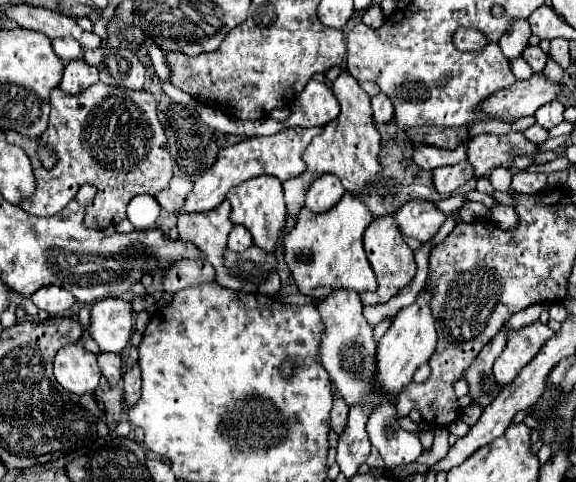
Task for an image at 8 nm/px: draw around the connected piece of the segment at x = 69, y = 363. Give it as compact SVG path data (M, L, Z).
M68 344L54 358L54 376L64 390L74 394L94 394L102 374L92 352L82 344Z

